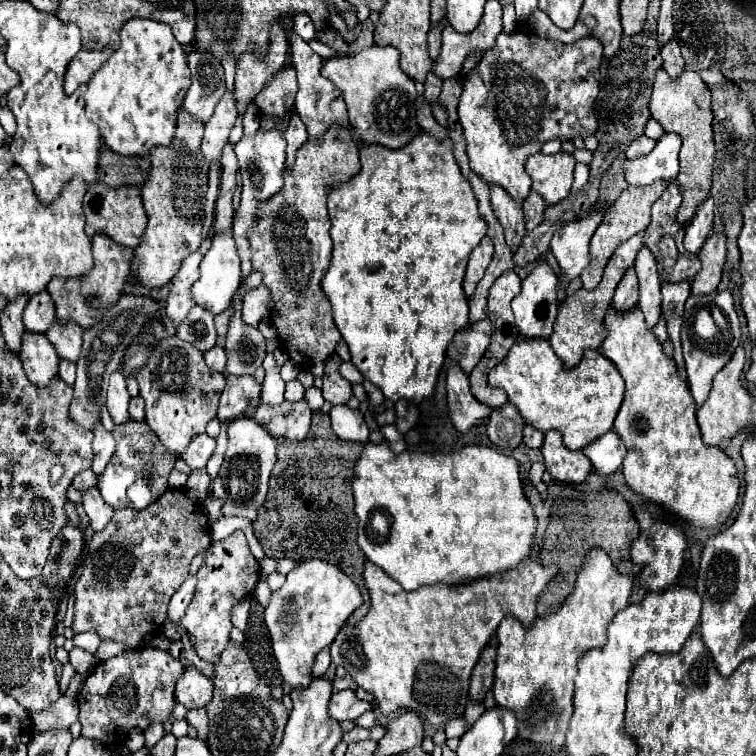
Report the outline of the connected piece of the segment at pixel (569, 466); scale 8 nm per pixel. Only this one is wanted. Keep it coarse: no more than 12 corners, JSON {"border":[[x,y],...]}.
{"border":[[560,432],[544,434],[546,472],[554,482],[582,484],[592,472],[582,450],[568,450]]}

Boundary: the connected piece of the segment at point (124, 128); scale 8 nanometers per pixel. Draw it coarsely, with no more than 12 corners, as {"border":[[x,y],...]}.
{"border":[[134,18],[86,116],[122,156],[168,146],[190,88],[168,24]]}

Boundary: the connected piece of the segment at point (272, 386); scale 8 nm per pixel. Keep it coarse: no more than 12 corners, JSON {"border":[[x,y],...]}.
{"border":[[273,353],[264,358],[262,404],[284,402],[284,380]]}

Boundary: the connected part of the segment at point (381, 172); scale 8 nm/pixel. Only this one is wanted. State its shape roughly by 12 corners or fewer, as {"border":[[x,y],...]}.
{"border":[[450,138],[360,148],[322,288],[388,400],[434,392],[486,234]]}

